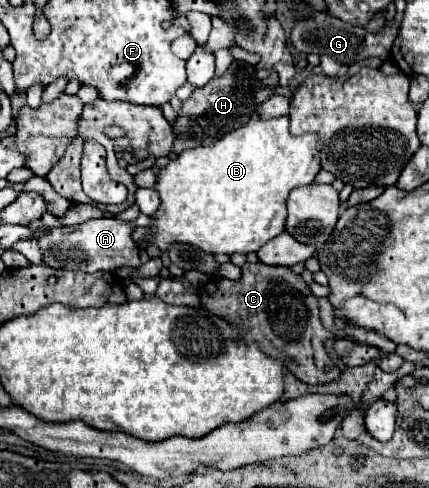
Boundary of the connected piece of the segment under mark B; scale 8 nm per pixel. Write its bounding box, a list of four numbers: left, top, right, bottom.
[146,117,320,253]

